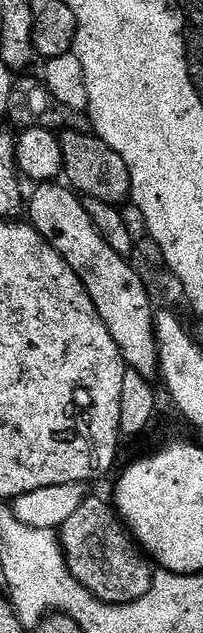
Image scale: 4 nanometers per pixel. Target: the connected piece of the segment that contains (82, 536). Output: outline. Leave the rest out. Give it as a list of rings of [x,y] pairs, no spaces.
[[[86,497],[75,509],[75,513],[59,528],[61,547],[65,551],[69,571],[93,596],[105,603],[134,603],[151,589],[155,567],[149,556],[137,546],[136,539],[129,534],[116,510],[108,502],[106,503],[101,499]]]

